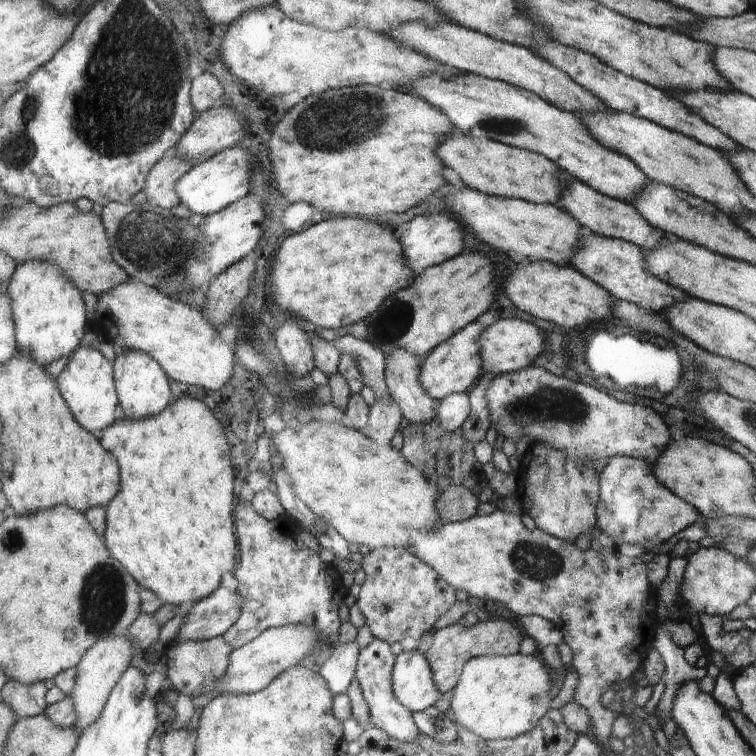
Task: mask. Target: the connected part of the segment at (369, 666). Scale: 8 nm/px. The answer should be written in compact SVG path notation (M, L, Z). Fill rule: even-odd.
M373 638L367 646L359 650L359 657L355 666L355 677L362 686L363 696L369 704L373 726L383 728L383 731L386 731L396 740L413 743L420 732L414 722L411 710L408 710L394 694L392 680L394 665L395 656L390 651L390 645L379 638Z

